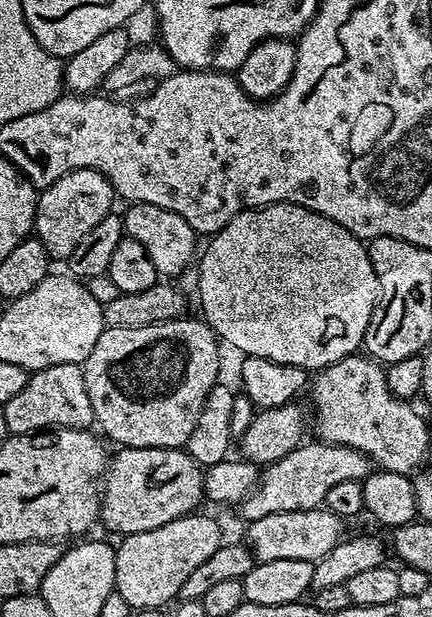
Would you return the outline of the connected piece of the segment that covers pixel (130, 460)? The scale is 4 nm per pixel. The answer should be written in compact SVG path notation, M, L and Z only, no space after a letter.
M124 448L117 449L118 457L107 463L100 485L100 524L110 532L122 536L140 534L144 530L156 530L156 526L168 526L176 518L189 516L198 503L203 503L202 477L204 469L188 453L180 448Z

